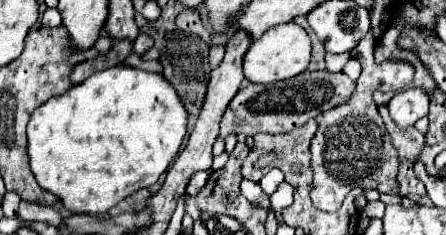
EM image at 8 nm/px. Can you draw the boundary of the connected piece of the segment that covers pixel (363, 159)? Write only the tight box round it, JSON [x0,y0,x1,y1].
[311,30,414,212]

